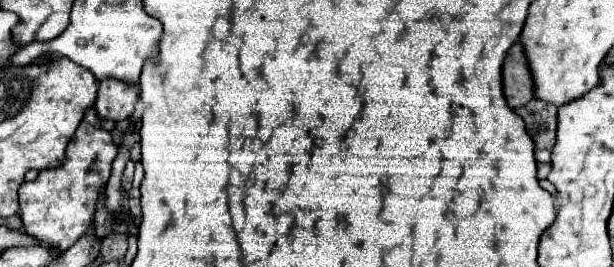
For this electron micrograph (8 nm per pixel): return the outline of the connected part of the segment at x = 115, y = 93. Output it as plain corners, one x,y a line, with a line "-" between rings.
117,80
99,82
99,94
95,100
95,110
99,120
127,120
133,114
137,102
137,92

